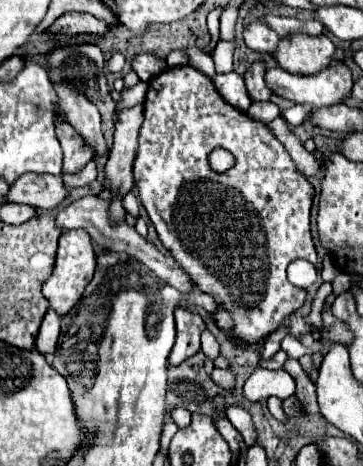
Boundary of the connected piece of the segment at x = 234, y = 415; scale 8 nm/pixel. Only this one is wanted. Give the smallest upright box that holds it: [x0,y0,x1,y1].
[224,406,258,446]

